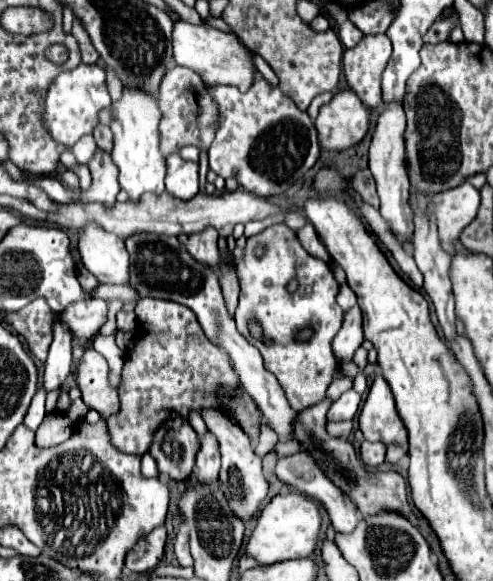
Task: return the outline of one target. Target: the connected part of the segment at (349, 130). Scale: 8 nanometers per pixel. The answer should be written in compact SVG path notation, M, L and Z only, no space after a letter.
M346 89L346 91L336 93L330 103L320 107L320 113L318 113L314 125L318 129L318 137L320 137L322 145L326 149L348 149L348 147L354 147L356 143L360 143L364 139L364 135L368 133L370 111L366 109L364 103L358 101L358 95L354 91Z

